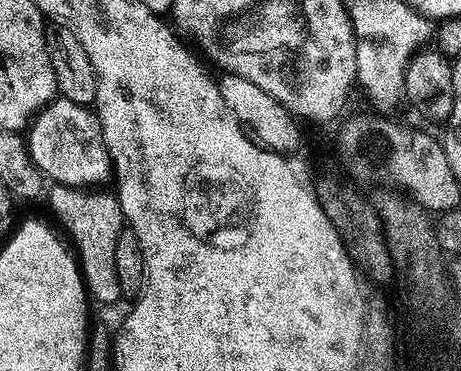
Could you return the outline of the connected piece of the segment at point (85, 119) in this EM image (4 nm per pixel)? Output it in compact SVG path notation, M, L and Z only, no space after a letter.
M63 98L51 100L29 125L28 147L30 157L43 177L55 184L86 188L105 185L102 183L111 179L112 165L102 137L102 127L97 115L87 105Z

